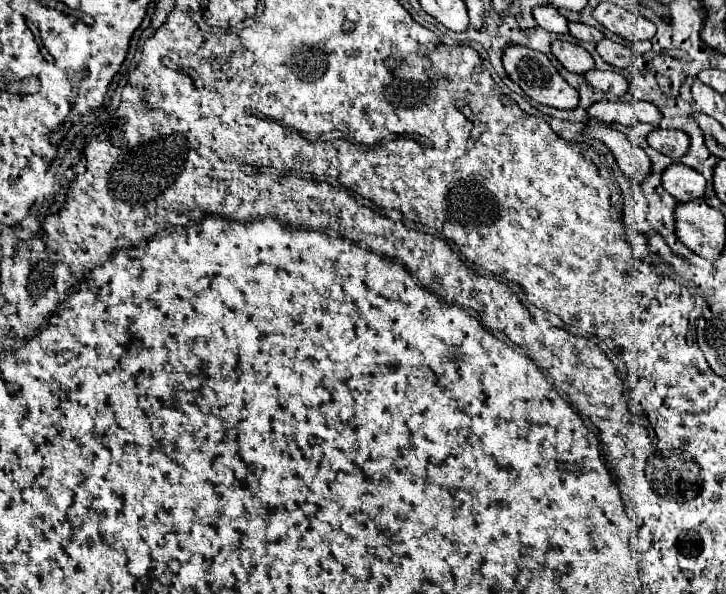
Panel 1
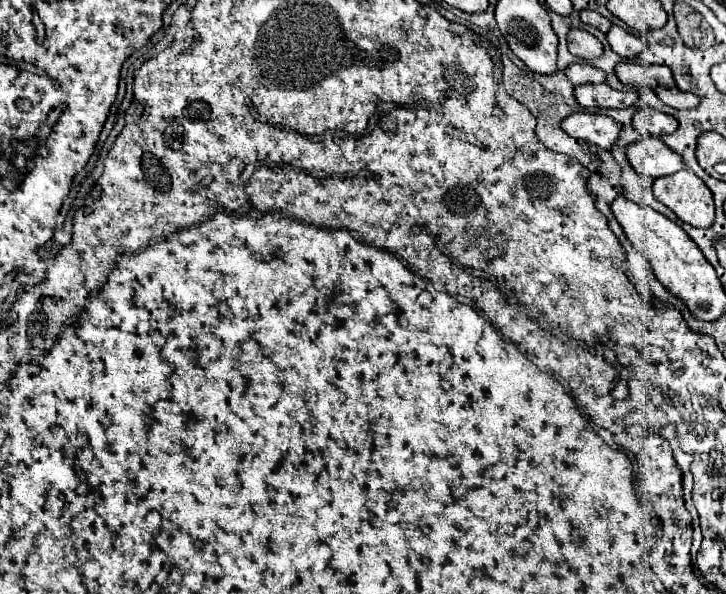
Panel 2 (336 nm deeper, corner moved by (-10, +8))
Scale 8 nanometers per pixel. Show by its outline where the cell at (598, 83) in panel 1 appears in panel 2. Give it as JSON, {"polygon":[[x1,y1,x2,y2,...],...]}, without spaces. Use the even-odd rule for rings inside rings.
{"polygon":[[570,64,566,70,566,78,572,84,598,84,606,80,606,74,600,68,592,68,588,64]]}

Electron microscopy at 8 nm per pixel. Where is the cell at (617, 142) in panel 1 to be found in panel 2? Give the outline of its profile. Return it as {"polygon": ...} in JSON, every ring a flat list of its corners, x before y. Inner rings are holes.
{"polygon":[[574,112,560,122,562,130,578,140,596,144,600,148,610,150,614,140,620,134,620,124,604,114,588,114,588,112]]}

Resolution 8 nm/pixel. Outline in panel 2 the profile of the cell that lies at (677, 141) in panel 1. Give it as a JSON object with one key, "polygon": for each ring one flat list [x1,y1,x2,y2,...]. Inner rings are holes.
{"polygon":[[650,106,646,108,640,108,636,112,636,116,632,118,632,124,634,128,644,136,644,134,652,134,652,136,664,136,664,134,670,134,678,128,678,122,674,120,674,116,670,114,664,114,664,112,658,112]]}

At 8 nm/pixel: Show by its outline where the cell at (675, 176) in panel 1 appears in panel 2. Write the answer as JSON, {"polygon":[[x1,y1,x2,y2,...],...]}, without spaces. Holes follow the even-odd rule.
{"polygon":[[646,136,640,142,628,144,626,158,638,174,646,174,650,178,668,176,684,168,682,160,678,160,678,156,674,156,674,152,654,136]]}

